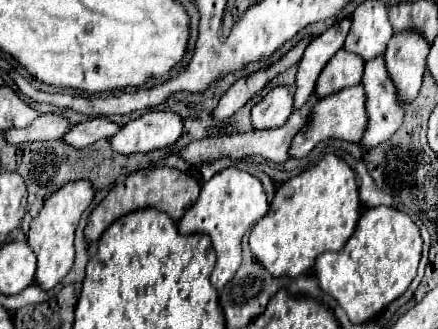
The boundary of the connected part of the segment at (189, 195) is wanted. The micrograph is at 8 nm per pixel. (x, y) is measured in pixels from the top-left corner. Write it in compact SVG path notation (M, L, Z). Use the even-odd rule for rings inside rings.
M155 168L155 170L139 170L129 174L123 182L115 184L115 188L107 194L107 198L89 214L87 220L87 228L85 228L85 238L89 244L95 244L101 234L121 216L125 216L127 212L139 210L139 208L159 208L161 212L165 212L167 216L171 216L171 220L181 220L181 216L185 214L185 210L197 200L201 190L201 184L197 178L183 174L179 170L173 168Z

